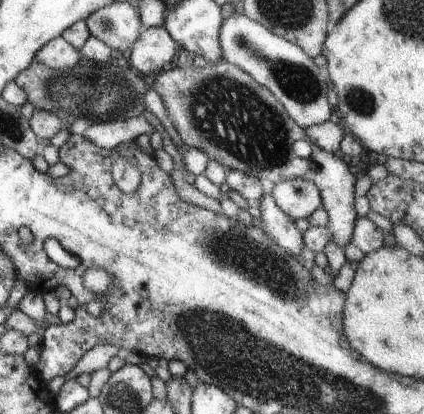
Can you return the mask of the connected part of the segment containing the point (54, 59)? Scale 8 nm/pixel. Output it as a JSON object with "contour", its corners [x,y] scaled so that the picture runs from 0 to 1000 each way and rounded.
{"contour":[[[132,89],[118,101],[111,101],[83,130],[87,152],[101,155],[120,167],[151,167],[179,159],[193,145],[191,128],[179,121],[153,92]]]}

